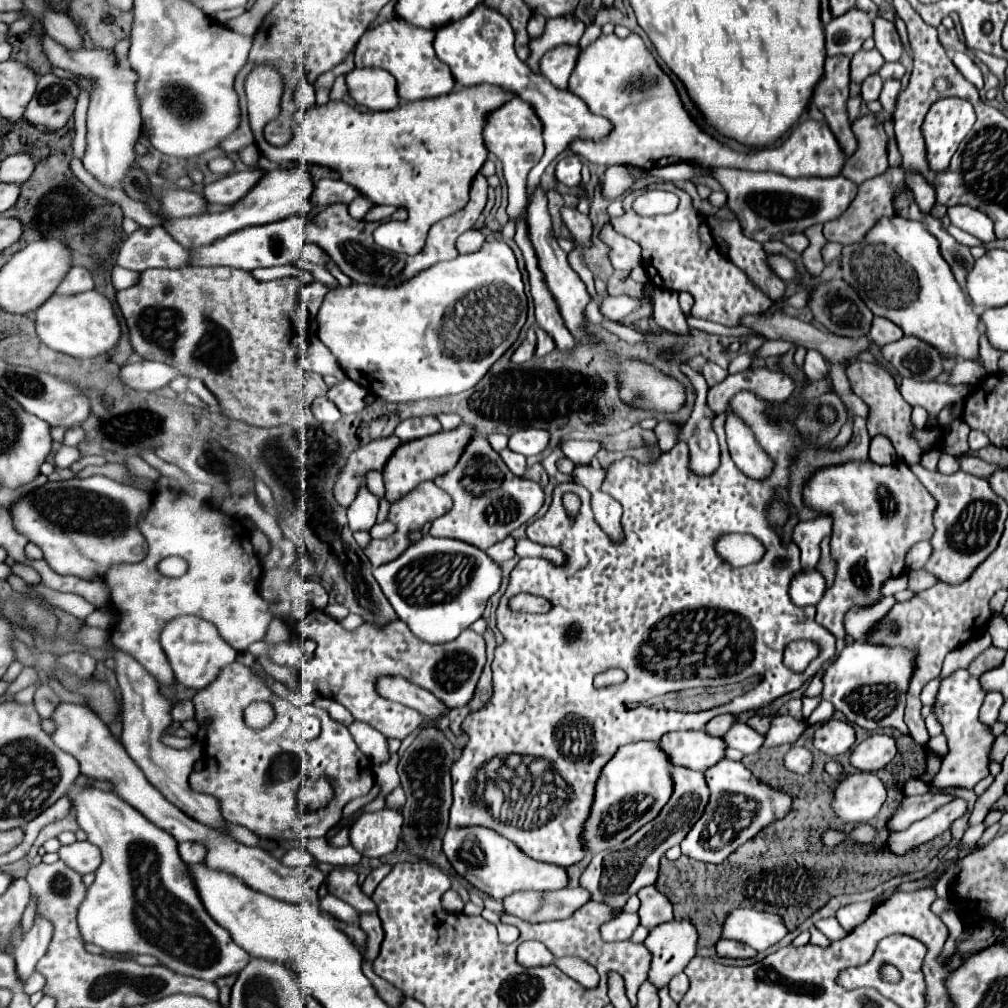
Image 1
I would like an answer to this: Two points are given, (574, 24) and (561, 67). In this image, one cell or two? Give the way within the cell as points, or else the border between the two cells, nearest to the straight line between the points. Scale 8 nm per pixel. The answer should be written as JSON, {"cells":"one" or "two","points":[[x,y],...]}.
{"cells":"two","points":[[539,72],[539,60],[542,58],[542,55],[546,53],[546,51],[549,51],[550,49],[553,49],[557,46],[567,44],[578,44]]}

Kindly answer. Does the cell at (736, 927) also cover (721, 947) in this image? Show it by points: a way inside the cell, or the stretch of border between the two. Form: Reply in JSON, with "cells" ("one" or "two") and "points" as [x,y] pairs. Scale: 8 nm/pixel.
{"cells":"two","points":[[719,940],[727,939],[740,941],[740,943],[745,943],[746,945],[749,945],[750,947],[752,947],[752,949],[755,949],[758,952]]}

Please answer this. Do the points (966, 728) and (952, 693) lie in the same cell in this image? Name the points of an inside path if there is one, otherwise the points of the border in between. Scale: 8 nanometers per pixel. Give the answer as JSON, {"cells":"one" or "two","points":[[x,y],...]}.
{"cells":"one","points":[[965,709]]}

